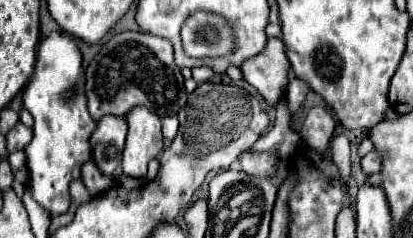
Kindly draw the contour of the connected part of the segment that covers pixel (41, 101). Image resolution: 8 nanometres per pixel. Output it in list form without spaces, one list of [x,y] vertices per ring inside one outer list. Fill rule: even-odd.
[[[50,33],[40,39],[36,71],[24,89],[24,109],[34,117],[34,137],[24,149],[28,189],[50,215],[62,215],[70,205],[68,185],[80,177],[80,167],[90,159],[90,135],[96,129],[86,105],[82,53],[68,35]]]

